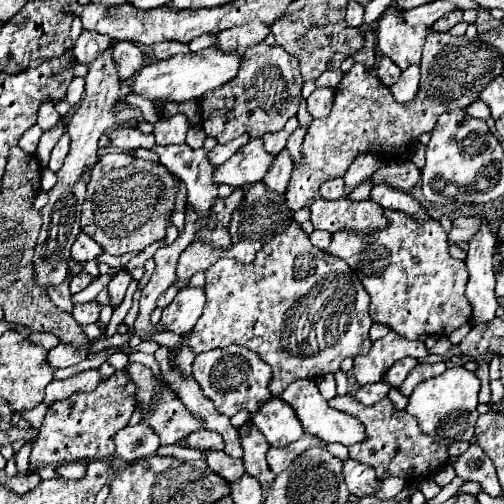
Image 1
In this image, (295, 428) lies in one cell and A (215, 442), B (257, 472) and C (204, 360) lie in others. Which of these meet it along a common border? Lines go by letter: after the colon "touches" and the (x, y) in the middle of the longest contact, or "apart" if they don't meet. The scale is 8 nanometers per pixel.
A: apart
B: touches (262, 434)
C: touches (262, 404)

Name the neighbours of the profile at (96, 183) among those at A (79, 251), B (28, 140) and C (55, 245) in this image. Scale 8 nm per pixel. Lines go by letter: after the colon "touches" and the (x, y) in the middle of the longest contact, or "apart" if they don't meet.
A: touches (94, 240)
B: apart
C: touches (85, 195)

